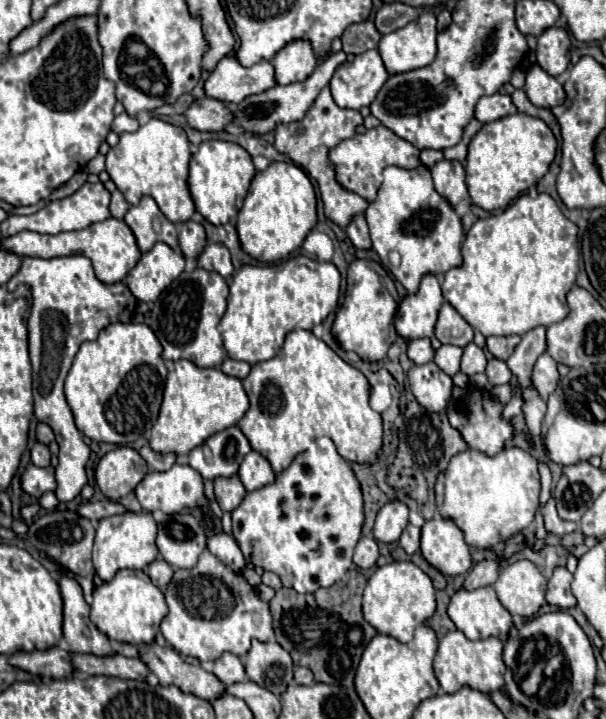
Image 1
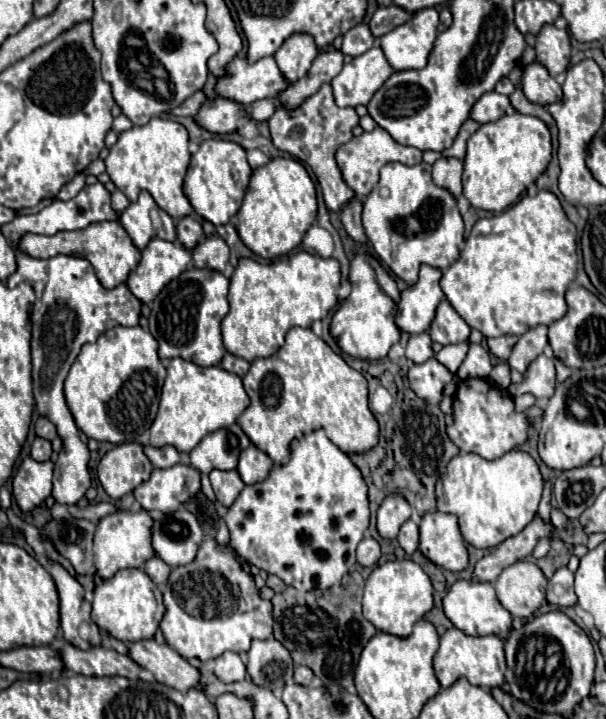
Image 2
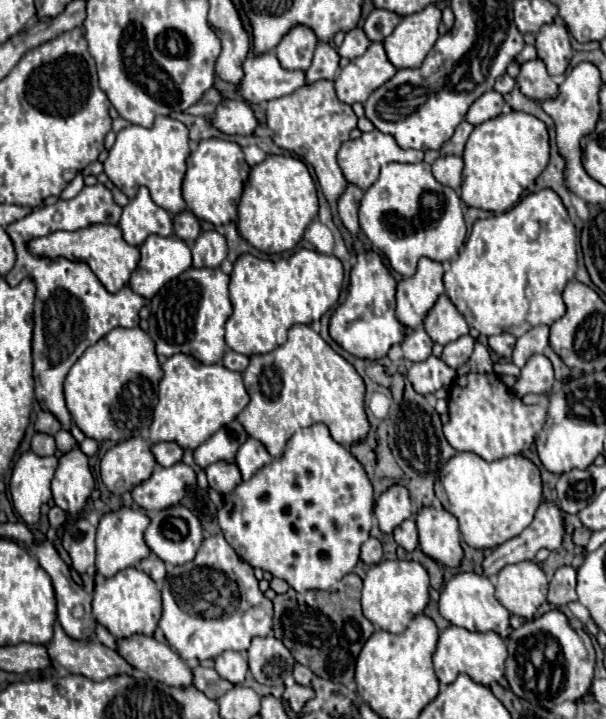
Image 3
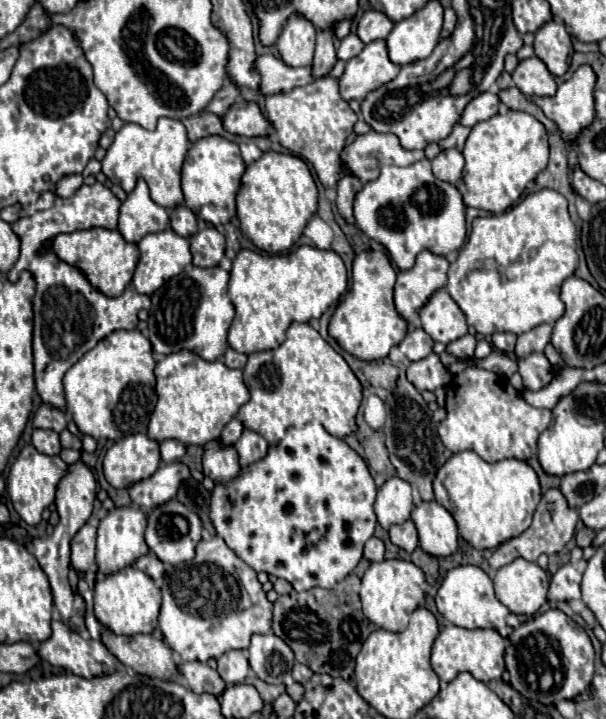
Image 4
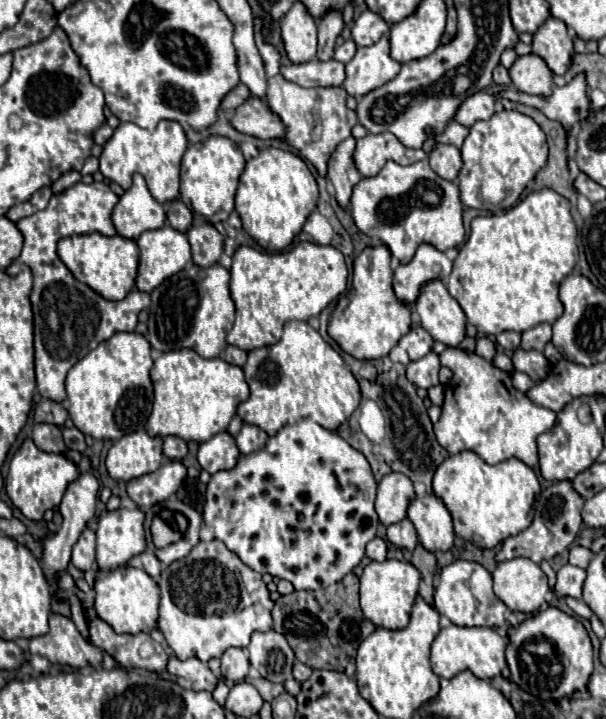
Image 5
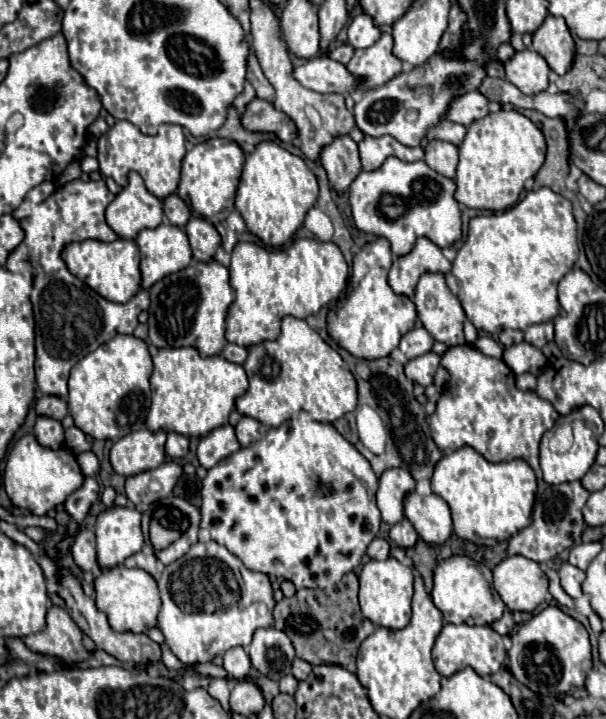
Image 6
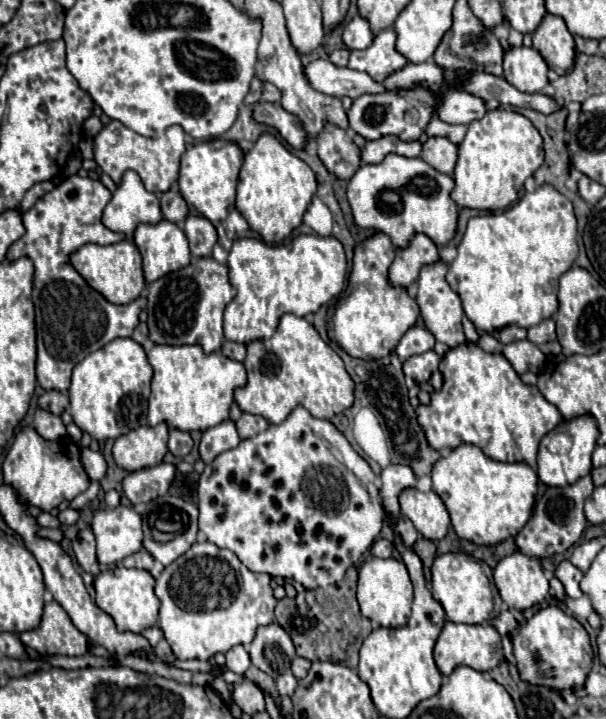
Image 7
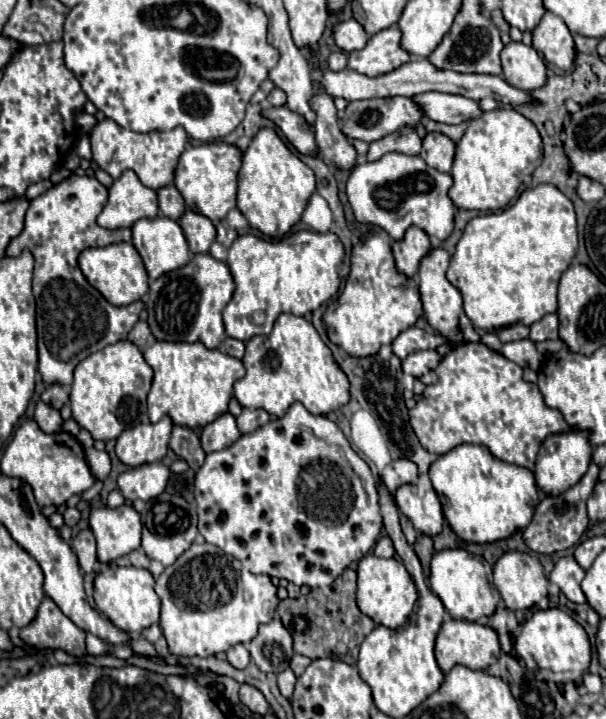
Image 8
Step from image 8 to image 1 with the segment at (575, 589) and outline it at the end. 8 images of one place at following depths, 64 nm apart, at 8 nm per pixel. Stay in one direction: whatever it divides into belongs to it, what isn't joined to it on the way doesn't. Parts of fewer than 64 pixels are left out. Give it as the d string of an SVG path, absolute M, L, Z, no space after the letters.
M556 568L552 578L548 580L548 592L546 592L546 600L552 606L558 606L562 610L576 606L576 598L570 590L572 584L572 574L566 568Z

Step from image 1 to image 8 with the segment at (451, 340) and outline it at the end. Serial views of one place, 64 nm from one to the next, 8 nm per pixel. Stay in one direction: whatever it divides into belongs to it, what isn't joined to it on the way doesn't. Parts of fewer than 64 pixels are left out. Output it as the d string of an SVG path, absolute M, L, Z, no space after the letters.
M434 246L420 262L420 270L418 270L418 286L420 286L420 298L422 298L422 304L424 304L424 314L430 322L432 328L436 328L442 336L454 340L454 342L462 342L462 332L458 328L458 316L462 312L462 296L460 296L460 290L456 286L452 286L446 278L446 270L450 266L450 254L440 248L440 246Z

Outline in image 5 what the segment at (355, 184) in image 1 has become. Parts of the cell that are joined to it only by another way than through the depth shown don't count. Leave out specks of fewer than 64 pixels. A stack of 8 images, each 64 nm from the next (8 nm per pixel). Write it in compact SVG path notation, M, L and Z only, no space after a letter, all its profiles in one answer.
M390 132L366 134L356 142L356 168L362 176L374 176L388 160L406 166L424 158L426 154L422 150L406 148Z

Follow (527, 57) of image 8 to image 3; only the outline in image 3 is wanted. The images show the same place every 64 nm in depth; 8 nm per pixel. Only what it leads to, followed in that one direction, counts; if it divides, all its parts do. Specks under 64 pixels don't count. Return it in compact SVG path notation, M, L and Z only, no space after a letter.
M528 60L520 64L520 74L516 78L518 88L522 90L524 96L532 100L546 100L546 98L556 98L558 96L558 86L548 74L546 66L542 60Z

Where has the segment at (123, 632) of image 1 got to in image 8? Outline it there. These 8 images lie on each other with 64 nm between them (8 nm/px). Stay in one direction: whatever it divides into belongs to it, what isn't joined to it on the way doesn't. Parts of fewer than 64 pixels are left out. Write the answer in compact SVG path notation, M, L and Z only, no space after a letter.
M110 566L104 572L98 572L94 578L94 602L114 626L128 634L140 634L144 628L158 624L160 620L160 598L154 592L154 578L142 568Z

